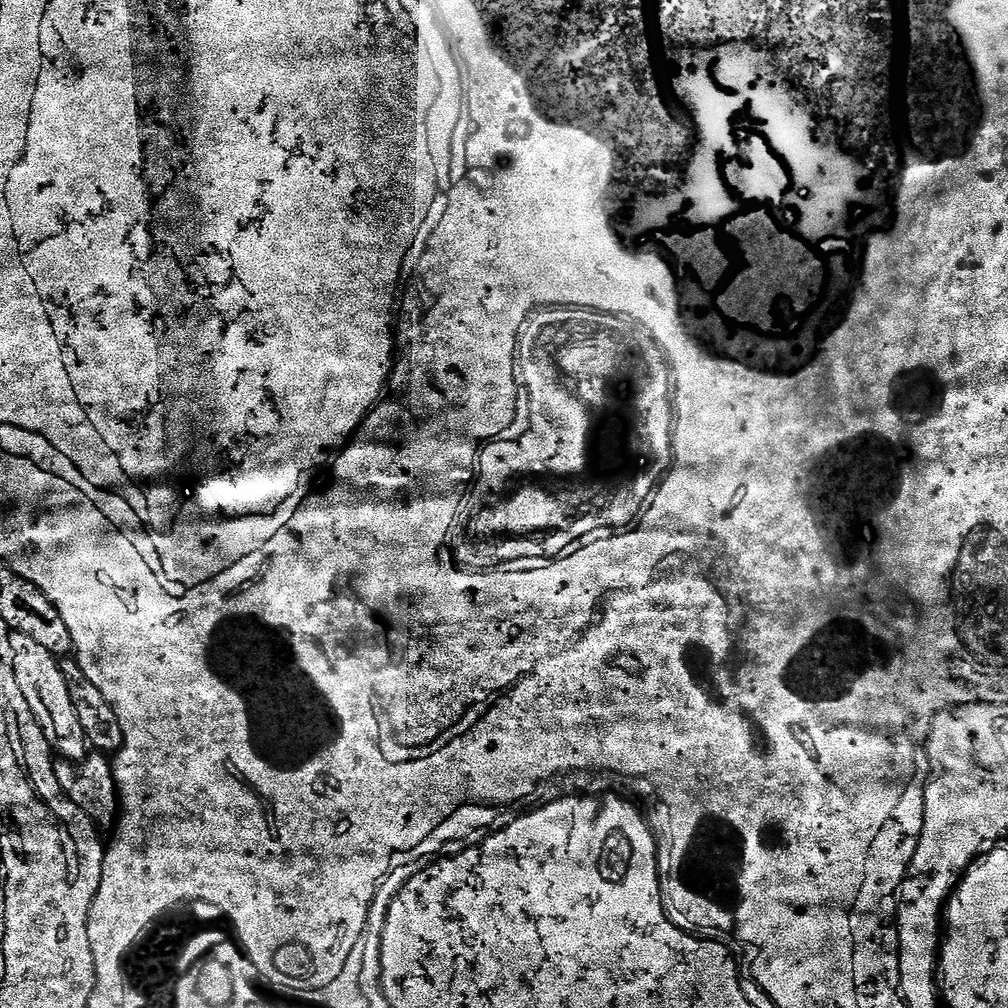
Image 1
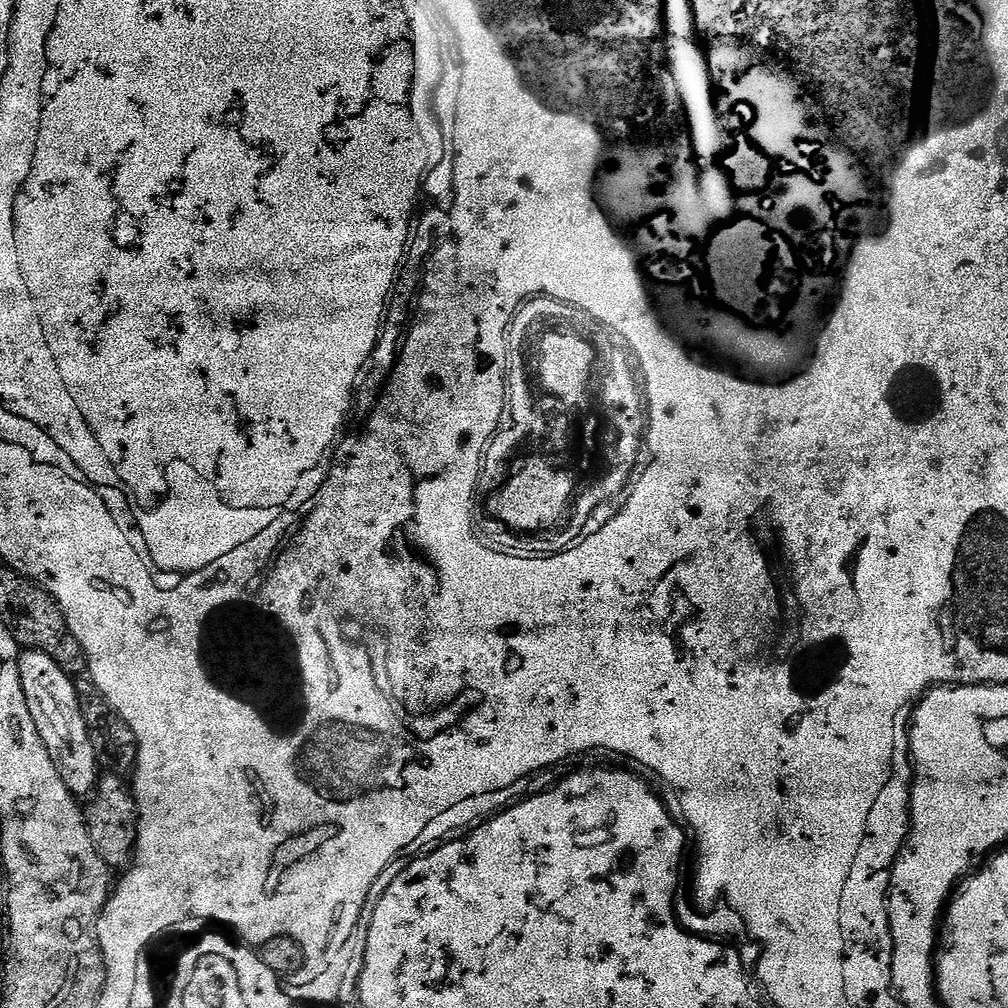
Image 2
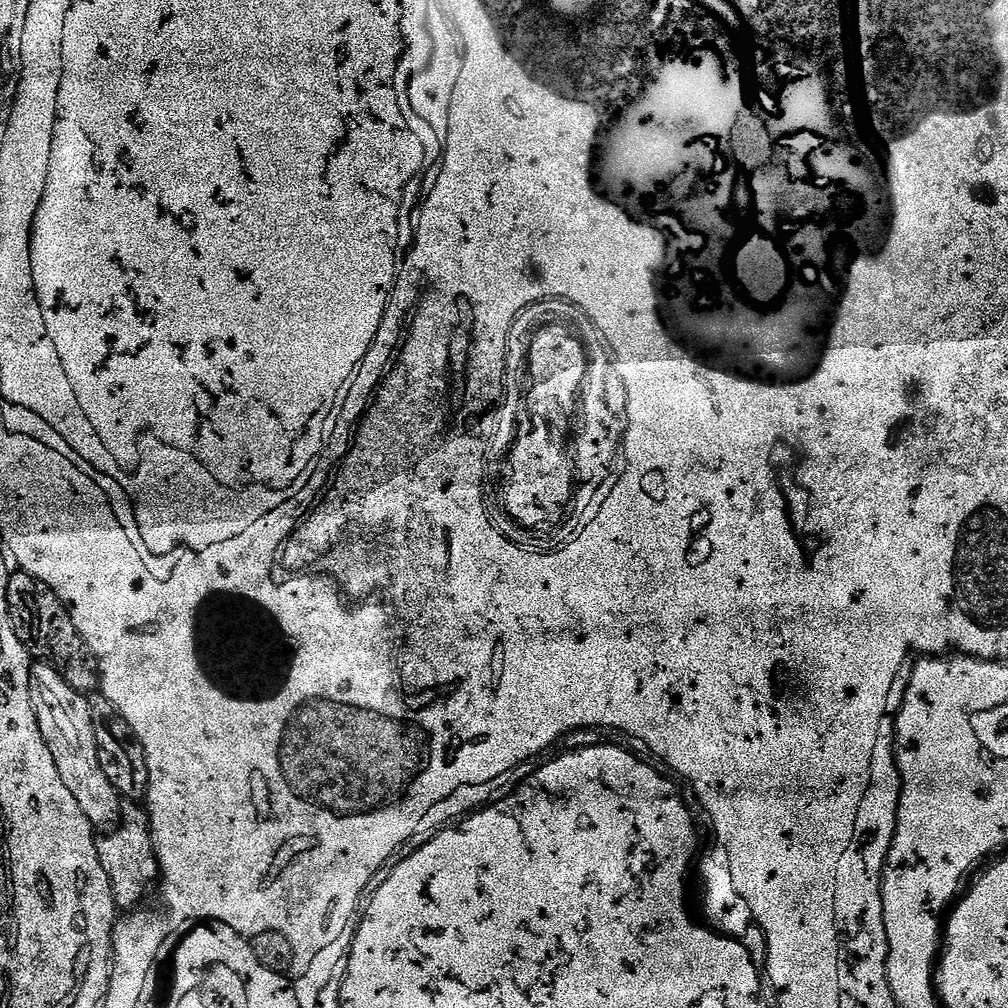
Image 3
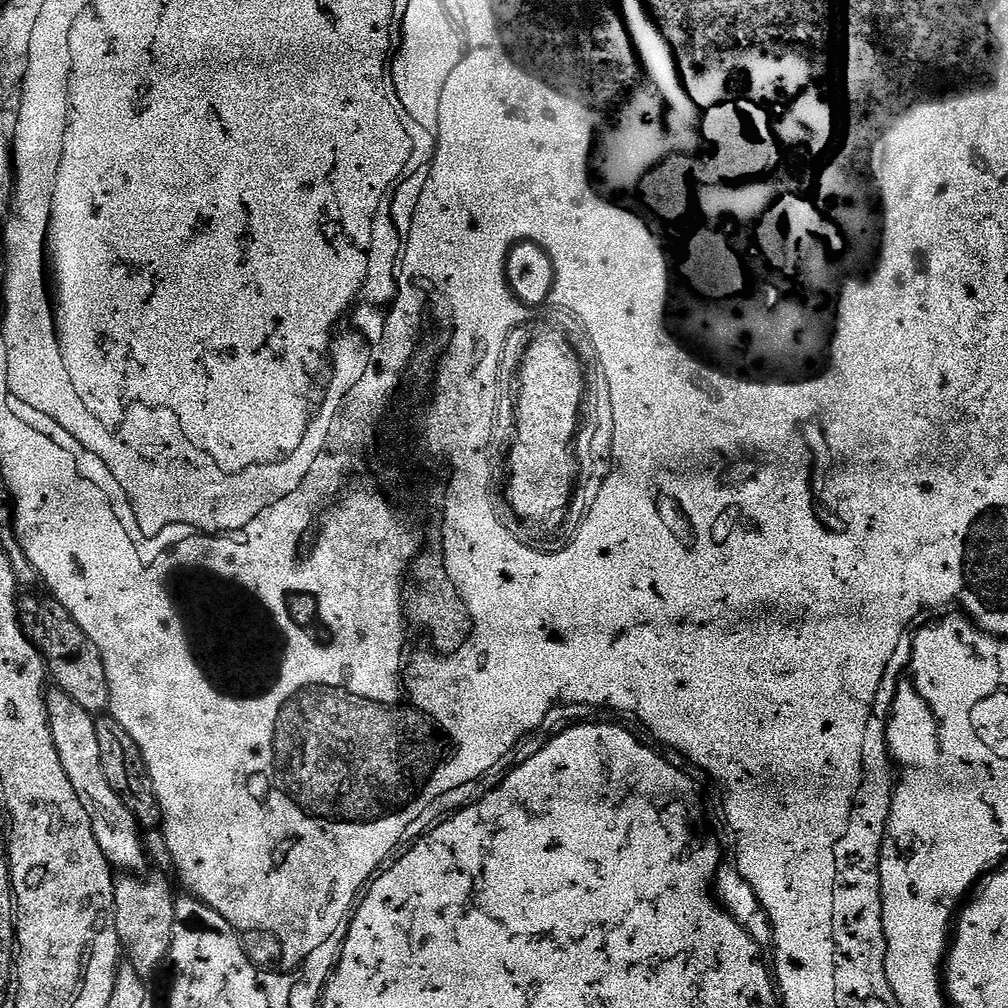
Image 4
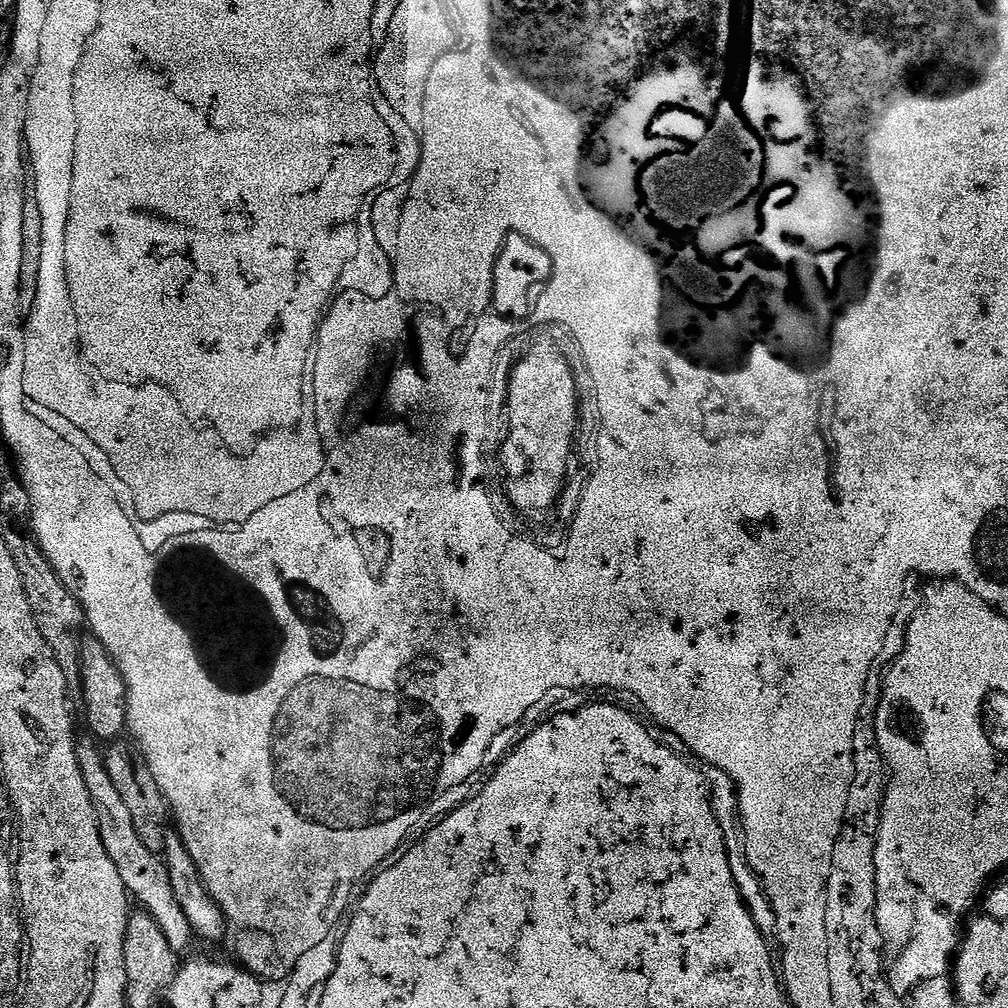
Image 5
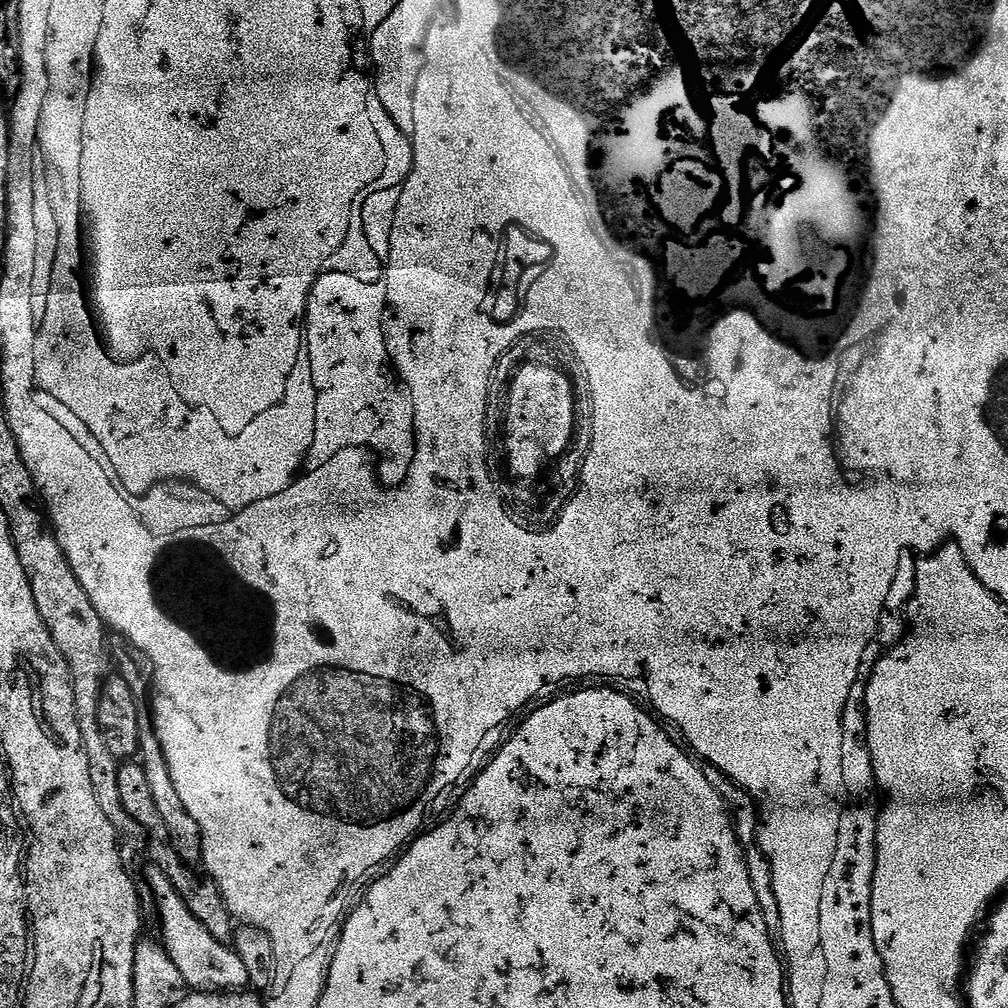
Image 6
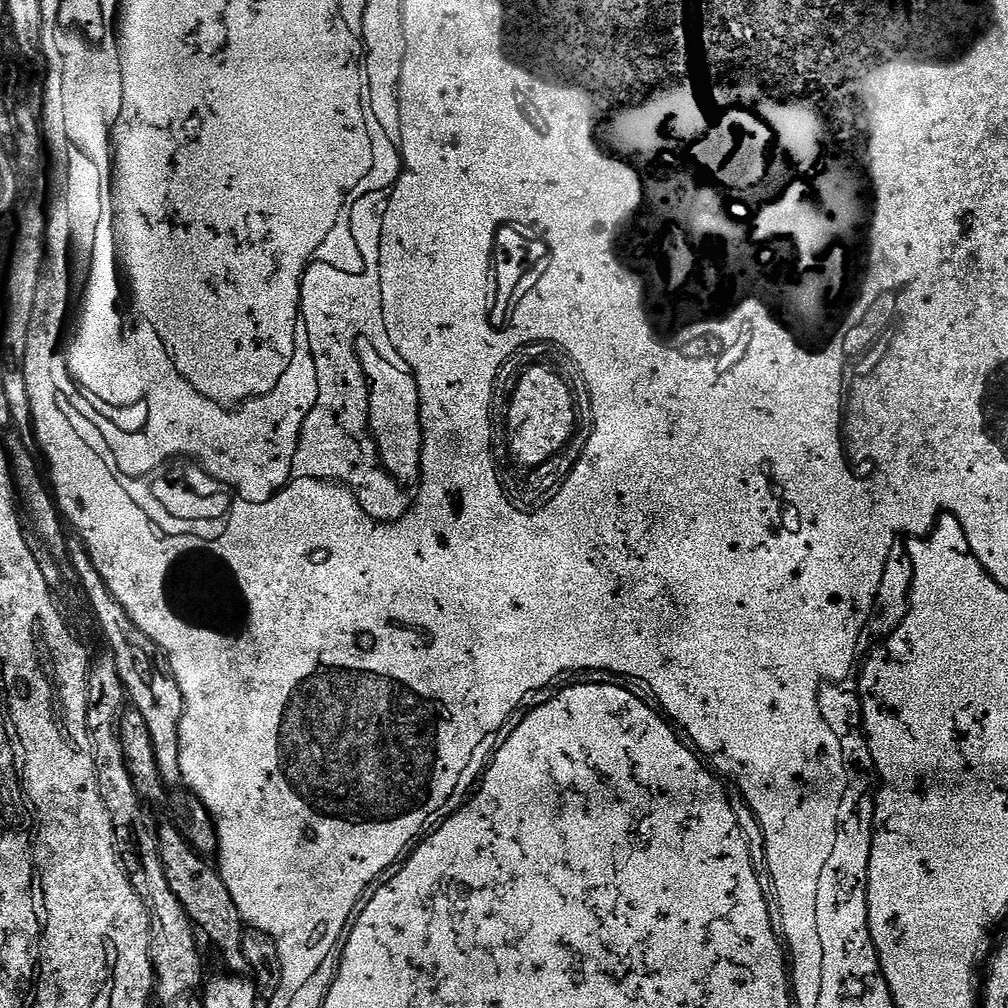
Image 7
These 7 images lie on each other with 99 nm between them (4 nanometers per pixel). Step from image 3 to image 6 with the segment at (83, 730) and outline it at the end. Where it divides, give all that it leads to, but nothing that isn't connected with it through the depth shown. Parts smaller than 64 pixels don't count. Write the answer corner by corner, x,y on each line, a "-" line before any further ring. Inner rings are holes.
151,866
145,867
144,876
148,879
148,888
152,891
152,900
156,903
156,916
160,919
159,943
163,944
170,962
178,966
185,985
198,992
242,992
249,987
246,965
236,953
235,947
225,941
216,940
186,906
186,902
174,890
170,878
162,870

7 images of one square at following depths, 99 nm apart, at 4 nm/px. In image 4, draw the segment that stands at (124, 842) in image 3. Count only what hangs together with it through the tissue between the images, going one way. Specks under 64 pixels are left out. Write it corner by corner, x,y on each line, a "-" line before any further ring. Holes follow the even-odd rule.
160,872
148,875
121,875
114,890
116,925
123,955
130,967
145,978
151,978
165,967
176,921
176,900
172,896
171,882

